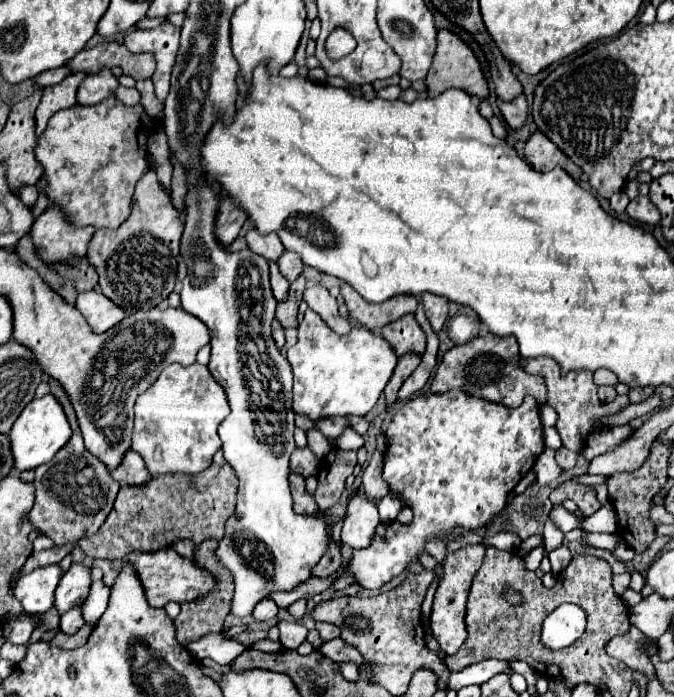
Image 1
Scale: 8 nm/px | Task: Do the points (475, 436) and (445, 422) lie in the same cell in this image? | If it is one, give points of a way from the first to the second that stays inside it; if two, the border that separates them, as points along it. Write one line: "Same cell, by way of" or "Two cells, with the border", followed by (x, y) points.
Same cell, by way of (459, 431)

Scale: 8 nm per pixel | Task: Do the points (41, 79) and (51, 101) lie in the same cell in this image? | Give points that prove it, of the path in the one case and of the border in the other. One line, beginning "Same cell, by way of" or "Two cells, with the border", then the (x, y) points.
Two cells, with the border (43, 89), (59, 84), (71, 73)

